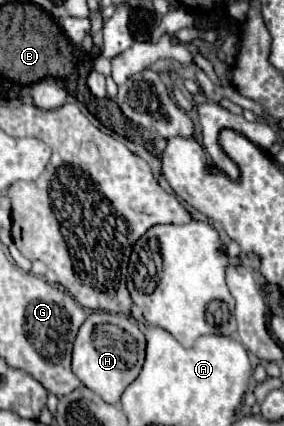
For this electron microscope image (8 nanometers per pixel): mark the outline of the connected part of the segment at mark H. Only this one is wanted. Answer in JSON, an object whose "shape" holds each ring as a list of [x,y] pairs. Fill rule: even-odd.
{"shape":[[[94,311],[86,317],[74,339],[72,371],[88,389],[92,389],[104,401],[116,405],[124,389],[140,375],[140,369],[144,365],[144,353],[146,337],[134,323],[130,323],[120,313]]]}

